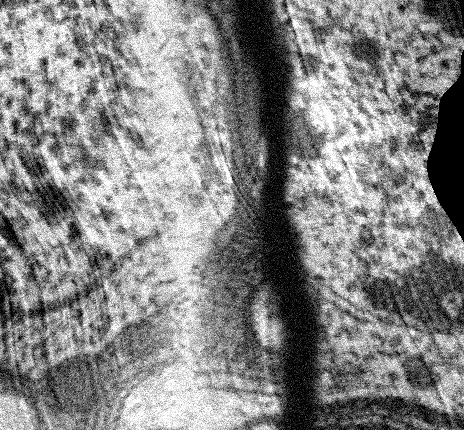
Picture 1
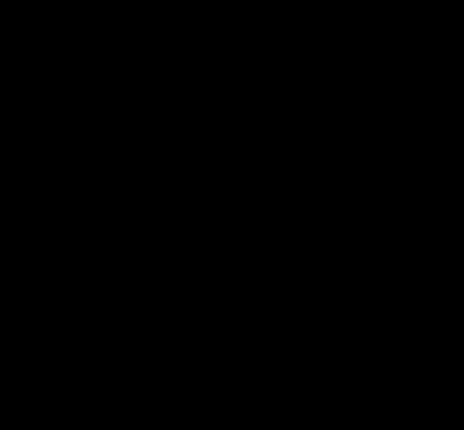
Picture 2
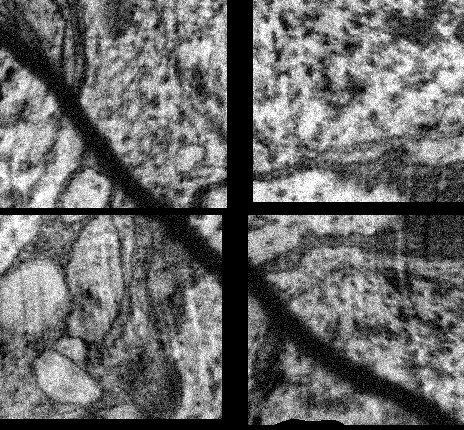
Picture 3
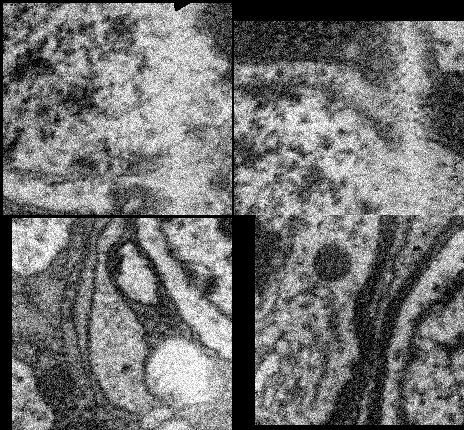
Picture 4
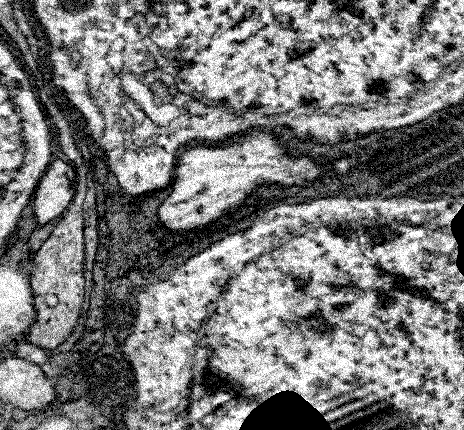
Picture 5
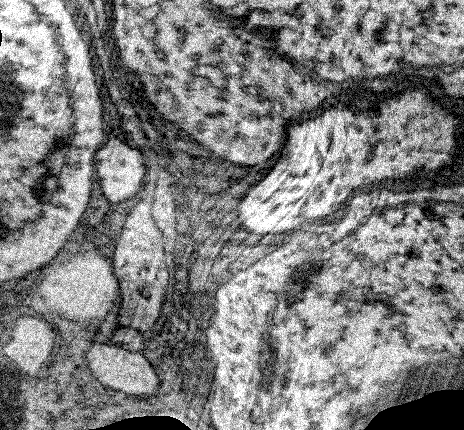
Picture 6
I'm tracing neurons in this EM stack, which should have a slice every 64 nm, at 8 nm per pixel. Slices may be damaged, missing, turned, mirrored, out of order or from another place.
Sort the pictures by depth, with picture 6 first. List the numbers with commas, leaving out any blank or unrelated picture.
6, 3, 5, 4, 1

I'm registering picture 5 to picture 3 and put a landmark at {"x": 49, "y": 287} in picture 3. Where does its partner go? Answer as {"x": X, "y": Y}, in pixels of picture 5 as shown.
{"x": 13, "y": 296}

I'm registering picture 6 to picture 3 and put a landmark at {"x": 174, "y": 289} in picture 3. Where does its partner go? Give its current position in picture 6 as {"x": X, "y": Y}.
{"x": 208, "y": 280}

